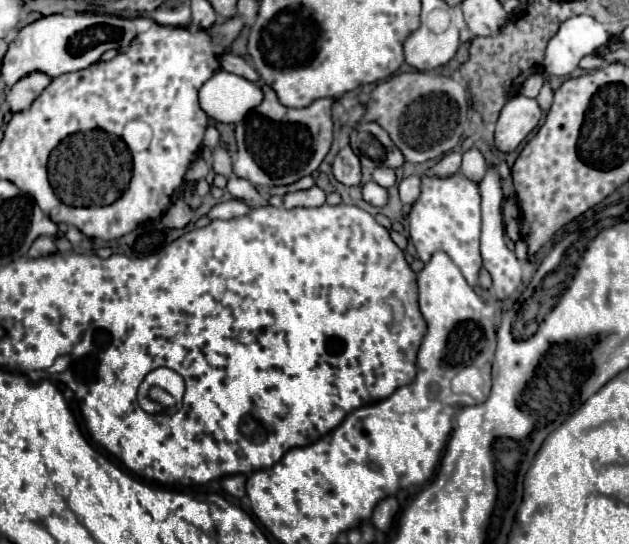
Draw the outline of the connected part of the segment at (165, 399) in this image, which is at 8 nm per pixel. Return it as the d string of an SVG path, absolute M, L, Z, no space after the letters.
M153 387L150 389L149 397L152 400L160 403L165 408L171 408L171 407L174 407L175 405L175 401L173 397L169 393L167 393L165 390L157 387Z

